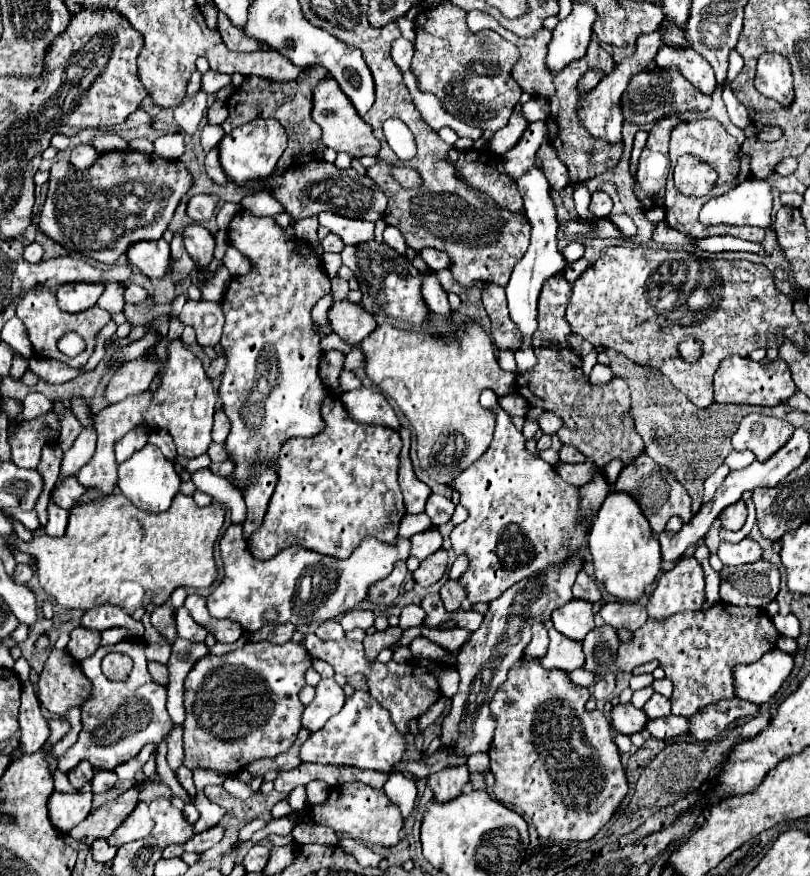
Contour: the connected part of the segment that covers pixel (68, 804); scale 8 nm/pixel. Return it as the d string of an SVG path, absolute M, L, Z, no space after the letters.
M53 793L49 797L49 819L61 833L69 833L91 811L93 793Z

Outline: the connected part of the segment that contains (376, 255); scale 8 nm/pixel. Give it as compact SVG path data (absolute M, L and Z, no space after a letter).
M373 239L361 245L345 247L341 251L341 257L343 257L343 265L347 265L355 273L355 279L359 281L359 289L363 293L361 305L369 313L385 321L393 321L393 323L405 321L405 323L419 325L427 319L427 305L421 297L421 277L423 275L395 249L391 249L385 243L377 243Z

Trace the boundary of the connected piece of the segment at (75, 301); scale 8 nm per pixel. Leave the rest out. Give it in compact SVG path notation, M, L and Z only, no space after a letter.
M83 281L81 283L65 283L57 289L59 307L67 313L85 311L97 303L103 289L105 289L105 285L97 285L97 283L83 283Z

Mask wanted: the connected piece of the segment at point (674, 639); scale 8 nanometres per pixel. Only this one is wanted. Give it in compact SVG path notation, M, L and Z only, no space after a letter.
M721 601L707 611L675 613L675 615L669 615L665 621L653 621L649 617L641 629L633 631L633 637L629 641L619 645L619 655L617 655L615 665L619 671L631 673L637 665L651 661L651 659L659 659L661 667L665 671L665 677L671 679L671 683L675 687L673 695L671 695L671 713L681 715L681 717L691 717L693 713L697 713L699 707L705 707L705 705L715 703L719 699L735 697L731 669L737 663L759 661L763 653L767 653L769 649L775 647L777 639L779 639L779 633L765 611L753 609L753 607L735 607L735 605Z

